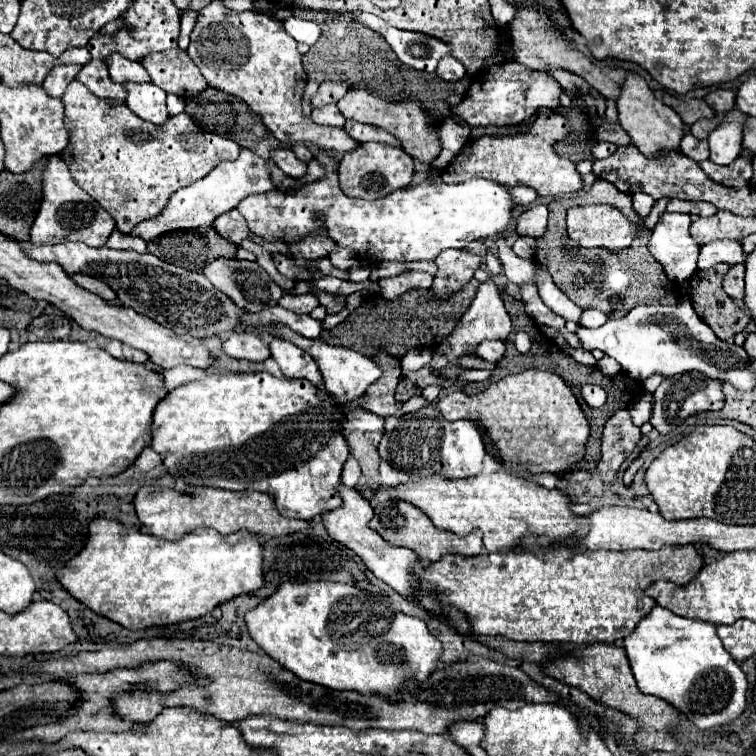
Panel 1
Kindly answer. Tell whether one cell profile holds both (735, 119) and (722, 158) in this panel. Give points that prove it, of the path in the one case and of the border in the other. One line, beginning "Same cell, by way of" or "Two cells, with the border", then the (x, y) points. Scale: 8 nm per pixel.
Same cell, by way of (728, 150)

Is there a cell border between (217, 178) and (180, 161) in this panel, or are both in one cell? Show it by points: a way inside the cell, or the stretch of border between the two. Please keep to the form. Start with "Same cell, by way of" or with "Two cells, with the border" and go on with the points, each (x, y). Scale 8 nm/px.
Two cells, with the border (161, 213), (177, 190), (186, 188), (197, 182), (197, 180), (205, 178), (219, 164), (237, 160), (242, 149)

